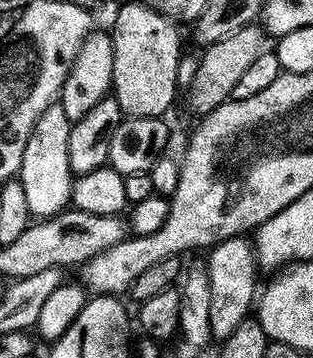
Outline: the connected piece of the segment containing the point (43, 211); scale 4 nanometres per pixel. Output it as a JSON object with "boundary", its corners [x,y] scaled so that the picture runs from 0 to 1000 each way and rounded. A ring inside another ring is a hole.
{"boundary":[[[157,291],[144,310],[131,310],[86,391],[54,503],[73,514],[89,598],[112,603],[115,595],[115,609],[173,606],[179,595],[198,595],[217,581],[233,503],[227,461],[217,455],[220,366],[230,346],[233,341],[208,321],[198,293]]]}

